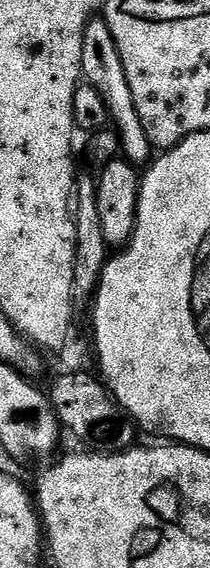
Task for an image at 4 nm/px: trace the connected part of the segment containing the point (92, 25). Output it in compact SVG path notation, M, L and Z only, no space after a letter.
M93 17L86 25L82 37L80 73L83 82L87 86L98 89L102 101L106 103L111 126L120 140L119 154L133 165L151 163L154 158L154 148L150 137L146 137L142 117L138 117L138 105L134 105L134 93L130 93L130 83L126 81L126 71L122 69L122 57L118 53L118 47L114 45L110 25L106 25L103 17Z

